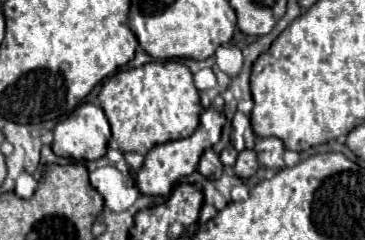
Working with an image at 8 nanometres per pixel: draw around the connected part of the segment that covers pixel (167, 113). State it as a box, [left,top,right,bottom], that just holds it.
[98,60,200,154]

